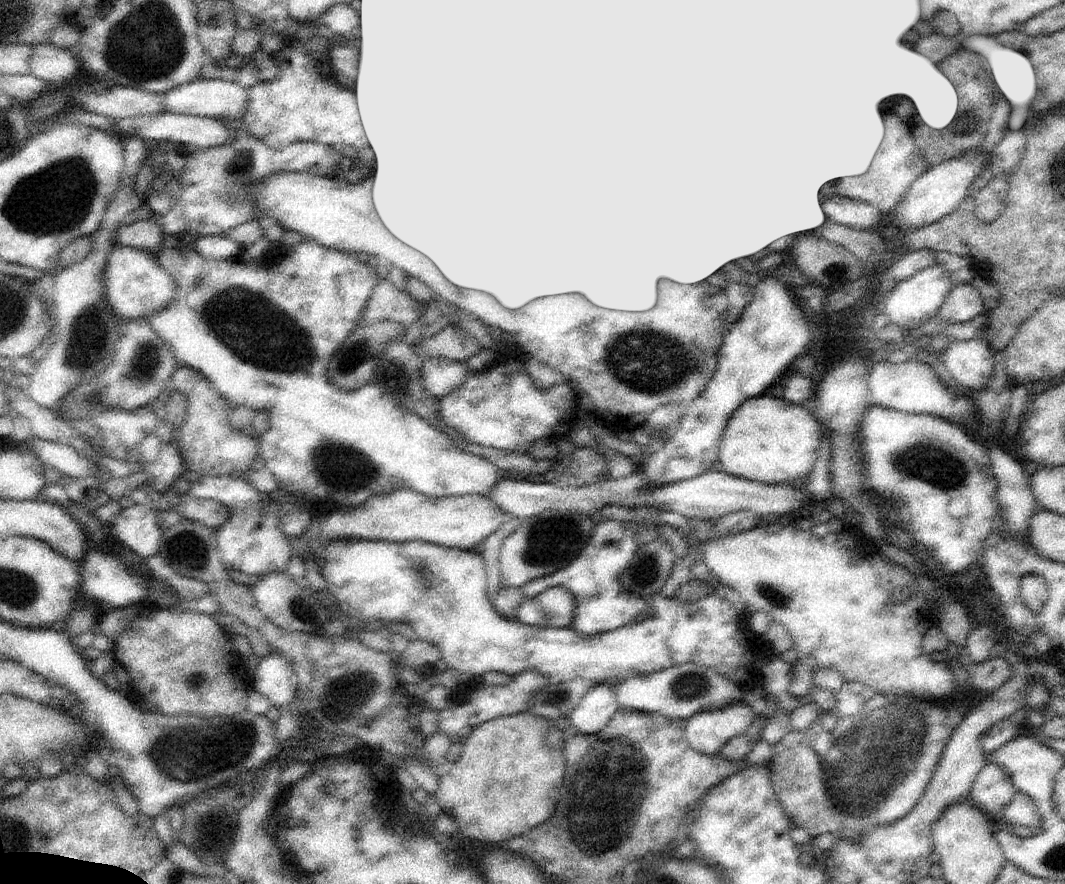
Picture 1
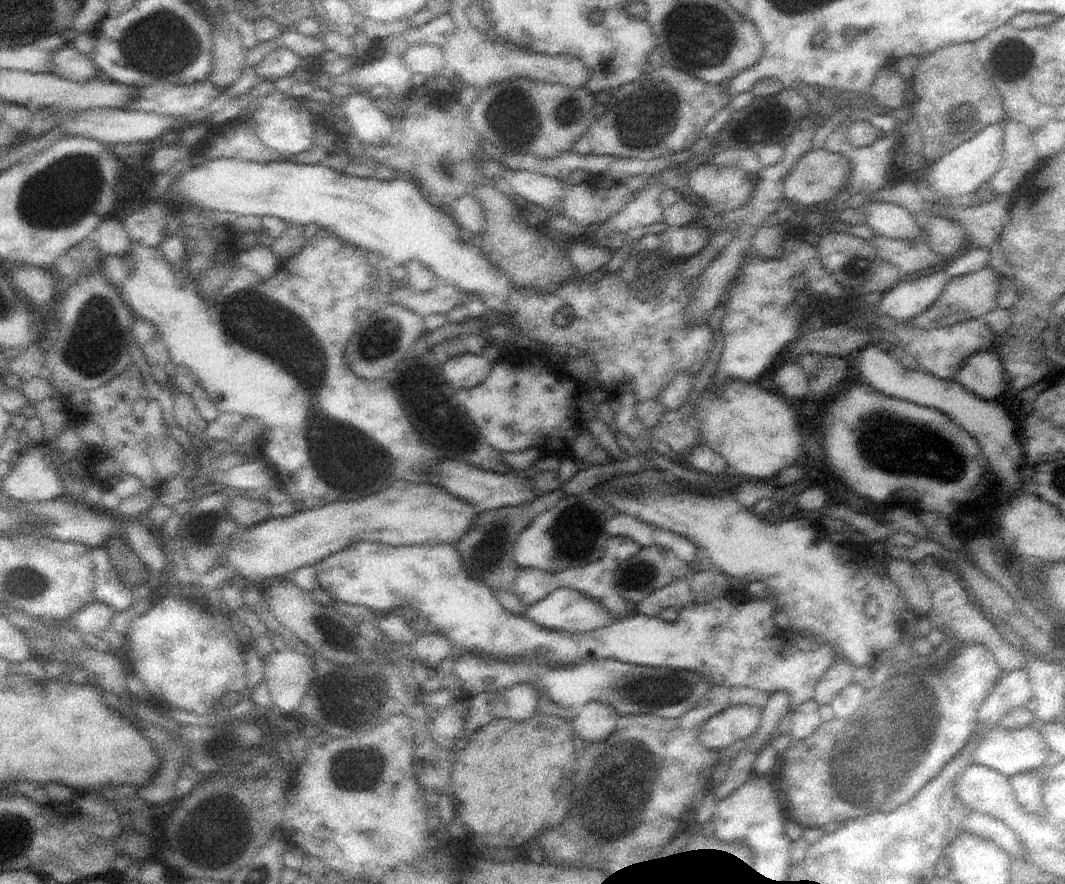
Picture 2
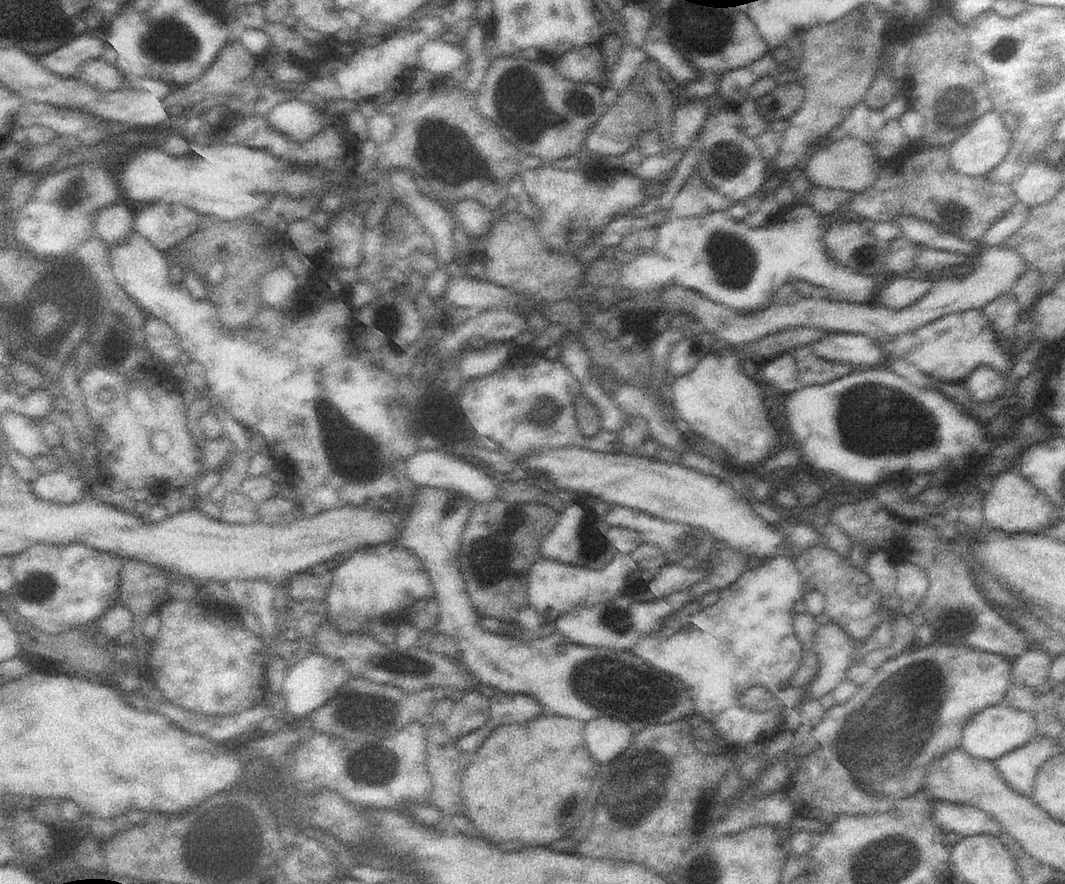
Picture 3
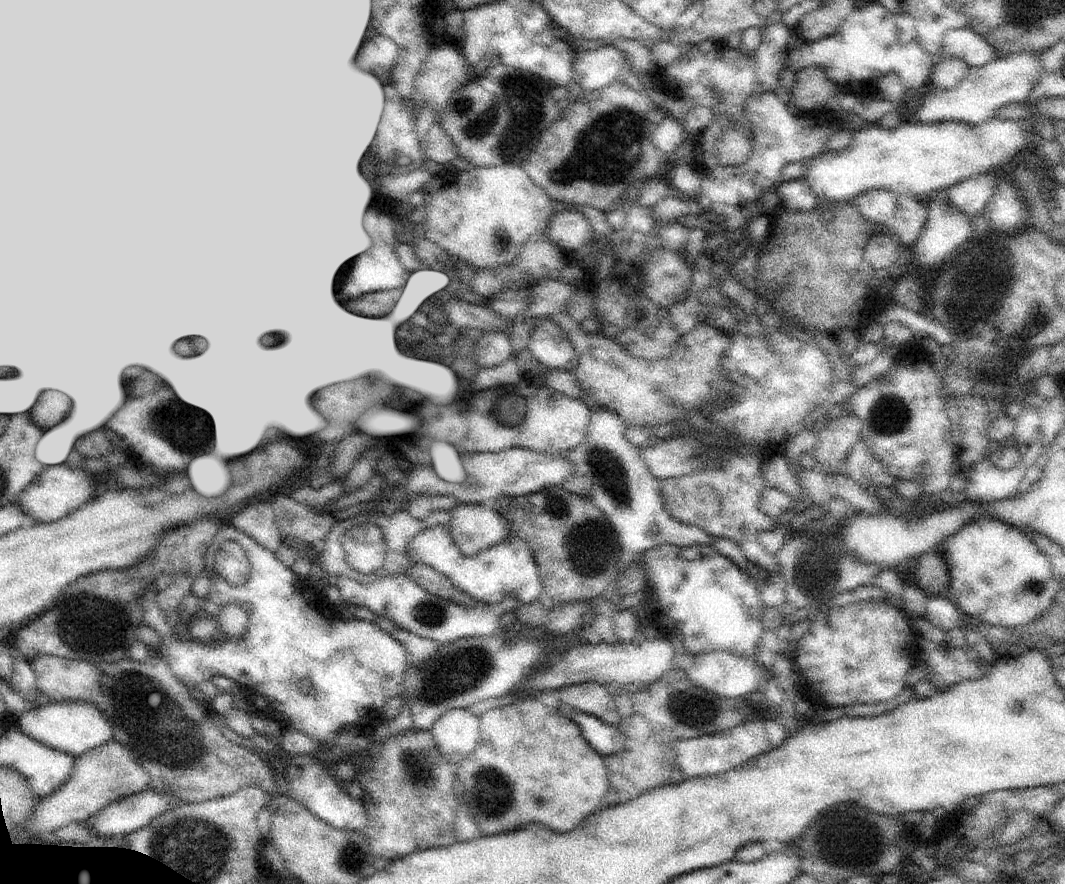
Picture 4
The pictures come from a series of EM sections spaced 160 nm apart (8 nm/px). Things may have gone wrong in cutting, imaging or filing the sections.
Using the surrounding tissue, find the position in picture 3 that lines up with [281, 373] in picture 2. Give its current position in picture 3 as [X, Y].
[288, 379]

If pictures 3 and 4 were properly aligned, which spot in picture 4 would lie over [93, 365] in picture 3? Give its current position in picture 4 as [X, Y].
[978, 359]

